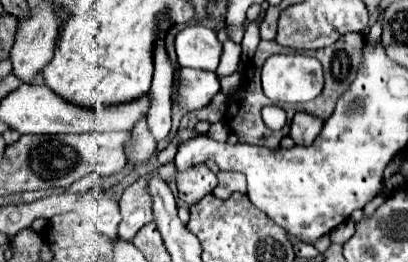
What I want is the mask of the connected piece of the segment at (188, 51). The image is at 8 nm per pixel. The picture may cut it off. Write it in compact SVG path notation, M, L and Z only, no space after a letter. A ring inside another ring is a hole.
M187 25L175 37L177 63L181 67L207 69L215 71L223 53L223 43L217 39L217 33L209 27Z

